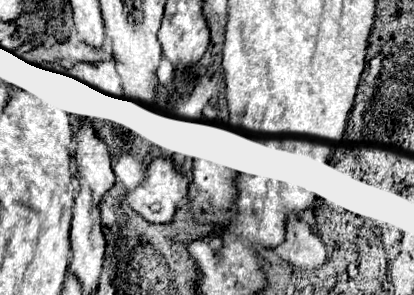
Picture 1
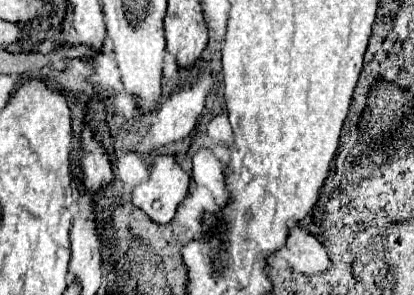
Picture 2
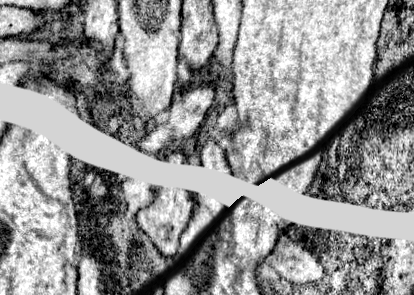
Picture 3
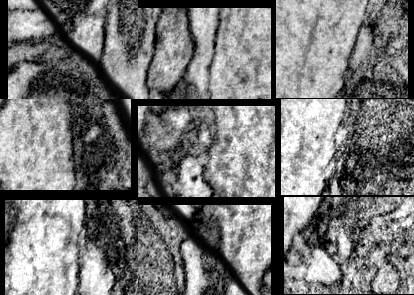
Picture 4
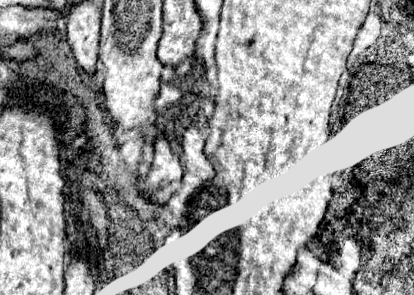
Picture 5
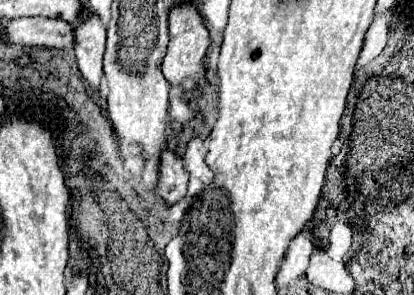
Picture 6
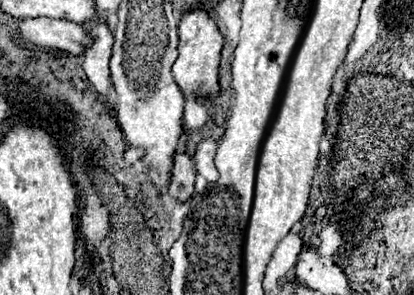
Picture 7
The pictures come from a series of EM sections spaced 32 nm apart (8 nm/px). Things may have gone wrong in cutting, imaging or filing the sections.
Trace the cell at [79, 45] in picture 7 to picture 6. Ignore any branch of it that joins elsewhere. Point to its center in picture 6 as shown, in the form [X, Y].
[40, 32]

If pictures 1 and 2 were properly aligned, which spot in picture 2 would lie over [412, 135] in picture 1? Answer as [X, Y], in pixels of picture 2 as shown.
[408, 144]

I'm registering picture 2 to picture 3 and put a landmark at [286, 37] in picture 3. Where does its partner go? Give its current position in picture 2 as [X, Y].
[275, 40]

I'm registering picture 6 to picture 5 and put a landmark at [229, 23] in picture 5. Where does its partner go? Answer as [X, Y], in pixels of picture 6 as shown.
[235, 36]

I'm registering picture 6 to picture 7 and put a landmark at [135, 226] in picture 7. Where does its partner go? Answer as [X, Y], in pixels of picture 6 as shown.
[129, 225]

